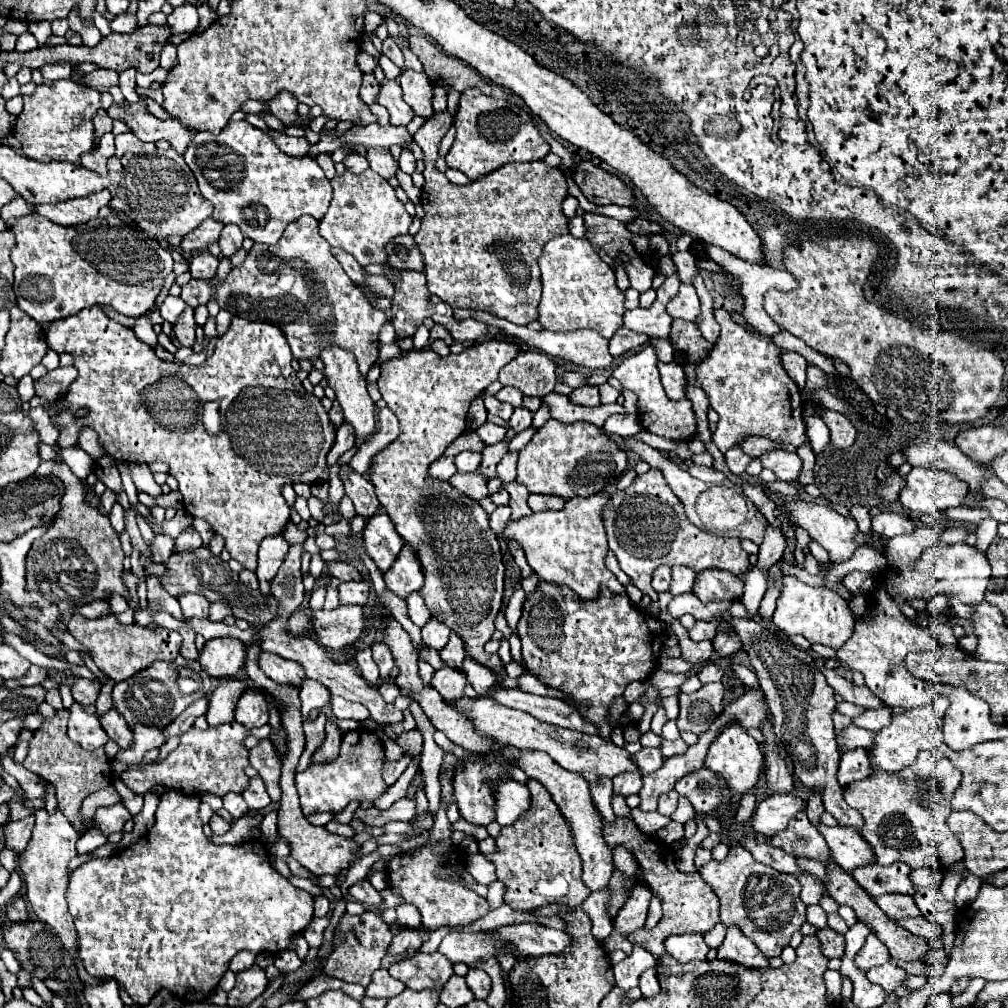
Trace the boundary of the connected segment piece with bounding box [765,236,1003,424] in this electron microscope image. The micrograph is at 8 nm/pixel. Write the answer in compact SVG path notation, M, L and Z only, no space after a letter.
M823 238L823 240L815 240L815 242L803 242L801 246L787 246L785 248L785 268L787 272L791 272L797 280L799 280L799 288L797 290L791 290L791 292L779 292L779 290L769 290L765 294L765 312L787 332L791 332L793 336L801 338L807 346L811 346L813 350L819 350L821 354L825 356L831 356L831 358L839 358L843 360L847 366L849 366L849 378L853 382L859 384L859 388L875 402L887 406L887 408L893 408L897 410L903 418L907 418L909 422L921 422L921 414L923 416L943 416L949 424L959 424L959 422L973 422L973 420L979 420L983 418L989 408L997 402L1001 390L1003 390L1003 362L999 356L995 356L991 350L987 348L981 348L981 346L975 346L973 342L969 340L963 340L959 338L957 334L953 332L931 332L931 330L923 330L923 328L917 328L913 324L909 324L907 320L883 310L881 306L873 304L873 302L867 302L865 296L863 296L863 286L867 282L867 276L869 276L869 268L873 266L873 260L877 256L877 246L869 240L869 238Z

